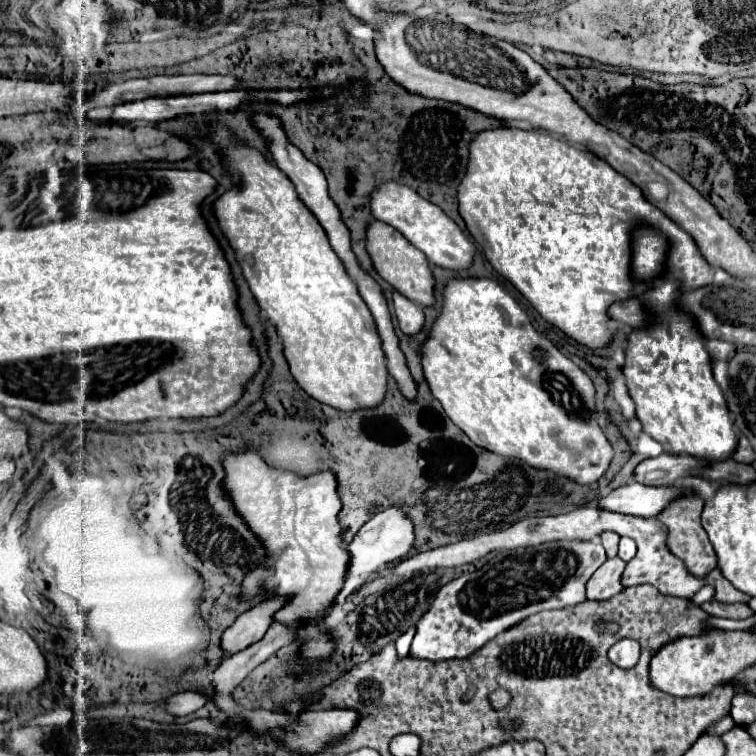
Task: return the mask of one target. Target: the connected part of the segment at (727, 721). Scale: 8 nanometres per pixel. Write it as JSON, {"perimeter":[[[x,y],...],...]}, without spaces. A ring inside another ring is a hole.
{"perimeter":[[[726,715],[726,717],[718,719],[714,725],[710,725],[704,733],[706,733],[706,735],[716,735],[716,737],[722,737],[722,735],[724,735],[724,733],[728,733],[734,725],[736,725],[736,723],[734,723],[734,719],[732,719],[730,715]]]}

